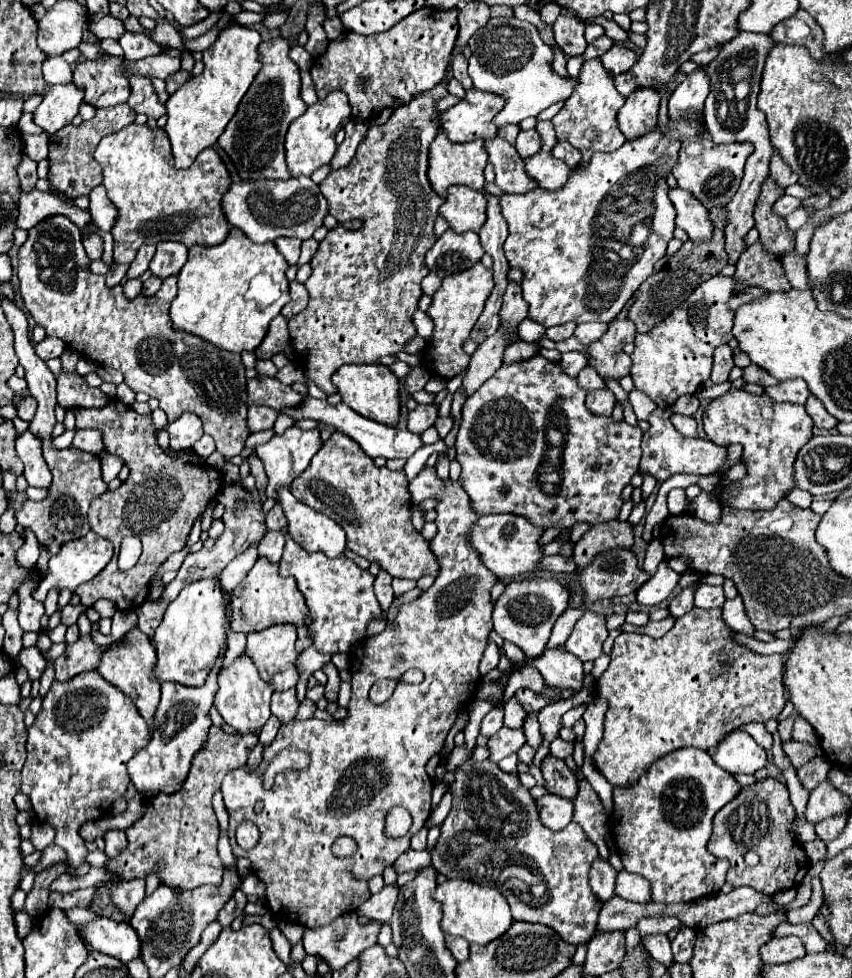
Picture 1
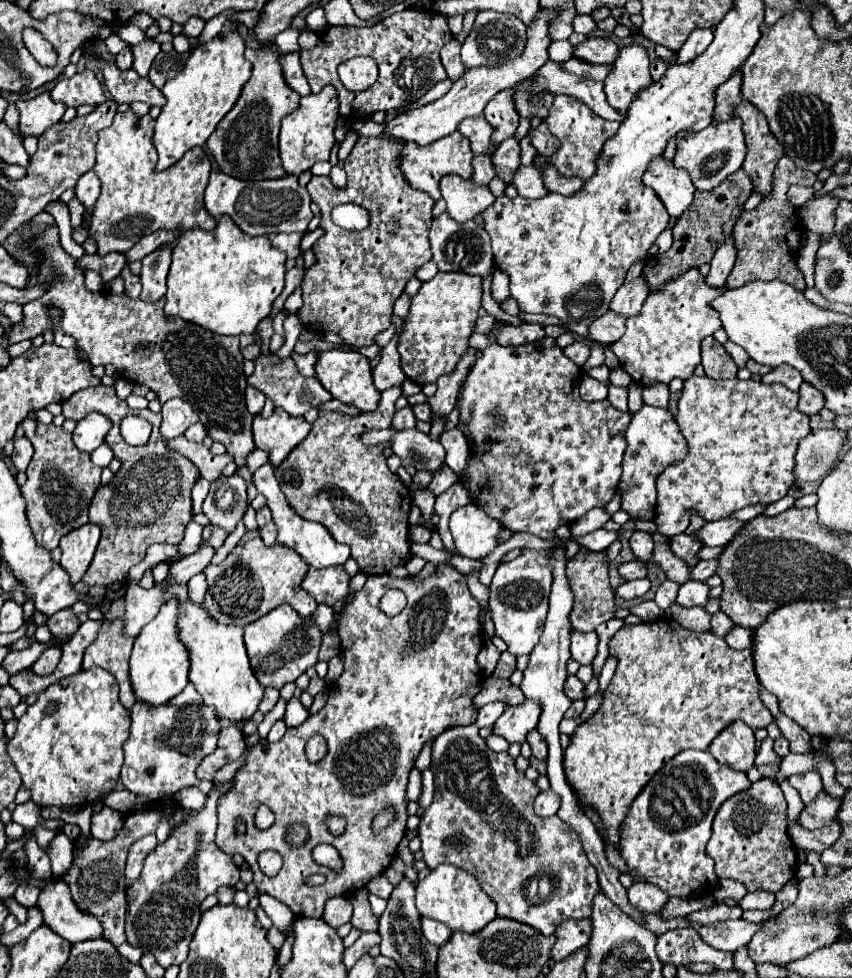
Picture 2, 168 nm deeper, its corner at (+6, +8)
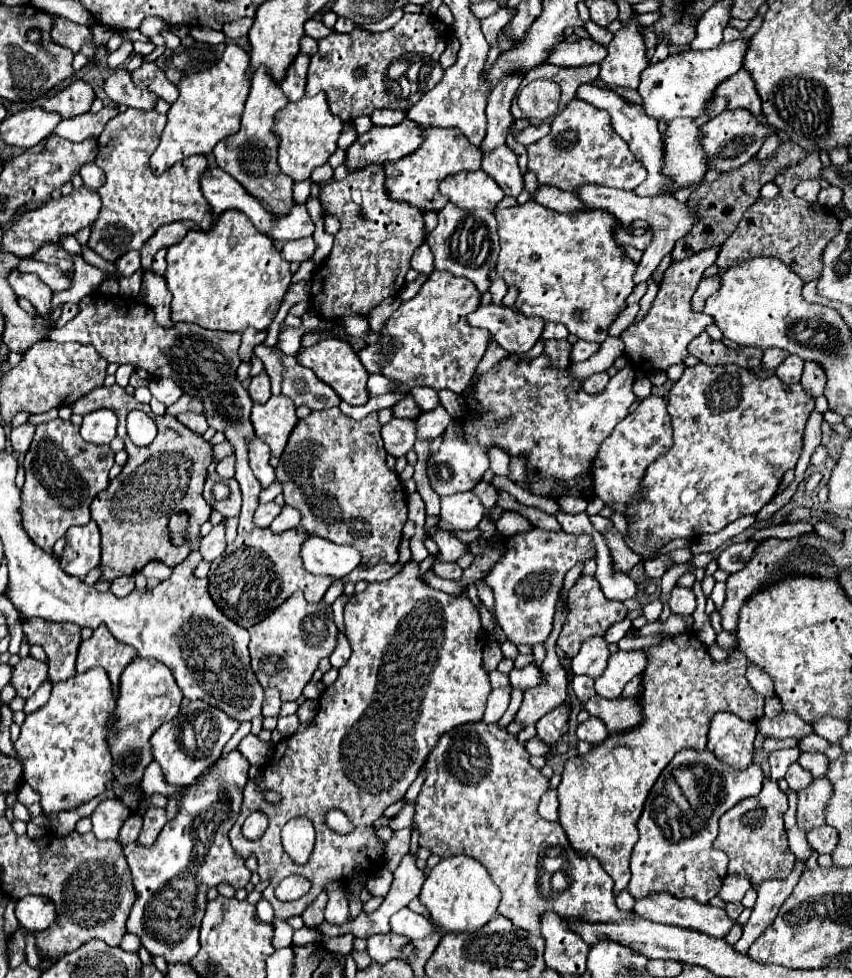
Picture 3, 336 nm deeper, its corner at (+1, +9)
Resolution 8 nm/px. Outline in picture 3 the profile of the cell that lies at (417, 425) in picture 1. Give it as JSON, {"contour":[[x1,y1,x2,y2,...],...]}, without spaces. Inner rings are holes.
{"contour":[[391,419,383,429,383,443,387,451,387,455,391,457,405,457,407,451,413,447,415,443,415,421,413,419]]}

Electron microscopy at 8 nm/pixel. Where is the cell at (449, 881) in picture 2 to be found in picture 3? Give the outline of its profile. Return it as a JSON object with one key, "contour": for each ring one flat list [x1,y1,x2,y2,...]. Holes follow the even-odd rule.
{"contour":[[451,855,441,859,427,875,419,893,419,901,429,909,433,921,453,933,473,933,481,929,481,925,497,915,499,897,501,893,497,885,493,885,487,869,469,855]]}

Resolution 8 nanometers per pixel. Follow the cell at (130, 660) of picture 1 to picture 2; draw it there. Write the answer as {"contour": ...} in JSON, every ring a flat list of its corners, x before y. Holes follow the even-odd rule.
{"contour":[[120,620,104,622,104,626,98,632,98,638,88,646,82,662,84,670,100,666,116,676,116,680,120,682,120,702,124,702,128,710,136,704,136,694,132,690,128,674,128,660,132,646,134,638,124,636,124,624,120,624]]}

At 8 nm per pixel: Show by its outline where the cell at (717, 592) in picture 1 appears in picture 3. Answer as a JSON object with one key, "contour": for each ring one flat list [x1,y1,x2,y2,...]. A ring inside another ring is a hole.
{"contour":[[675,587,669,597,671,613,675,615,691,615,695,611,695,595,687,587]]}

